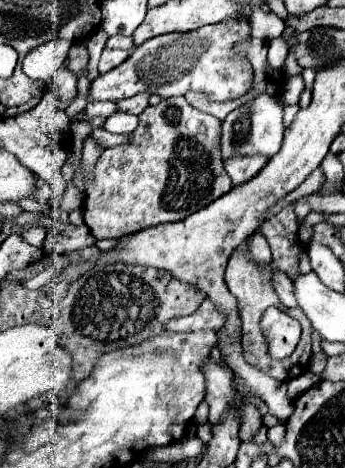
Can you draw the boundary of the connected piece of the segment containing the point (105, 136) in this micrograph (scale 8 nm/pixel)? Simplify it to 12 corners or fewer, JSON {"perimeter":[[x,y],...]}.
{"perimeter":[[104,128],[92,132],[104,148],[128,144],[130,134],[110,134]]}

